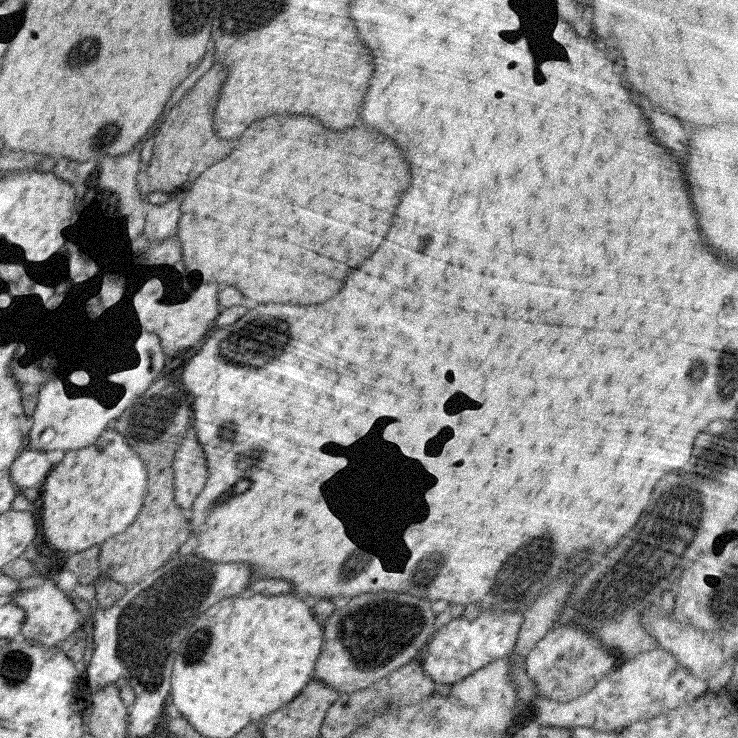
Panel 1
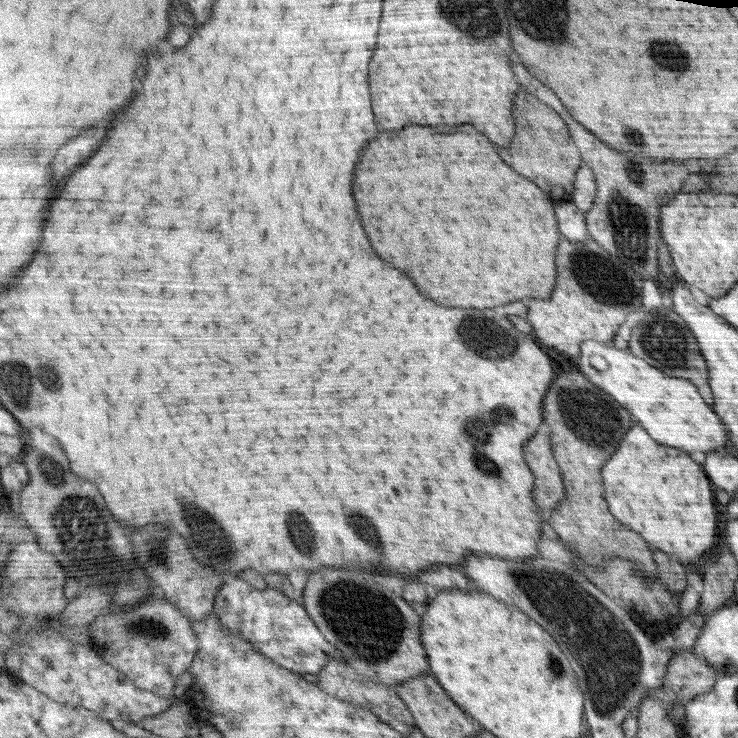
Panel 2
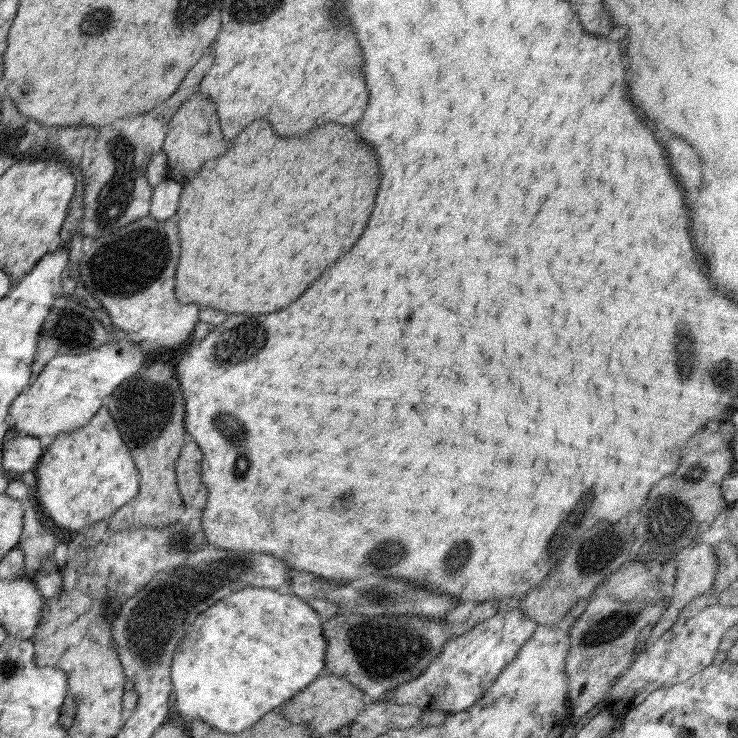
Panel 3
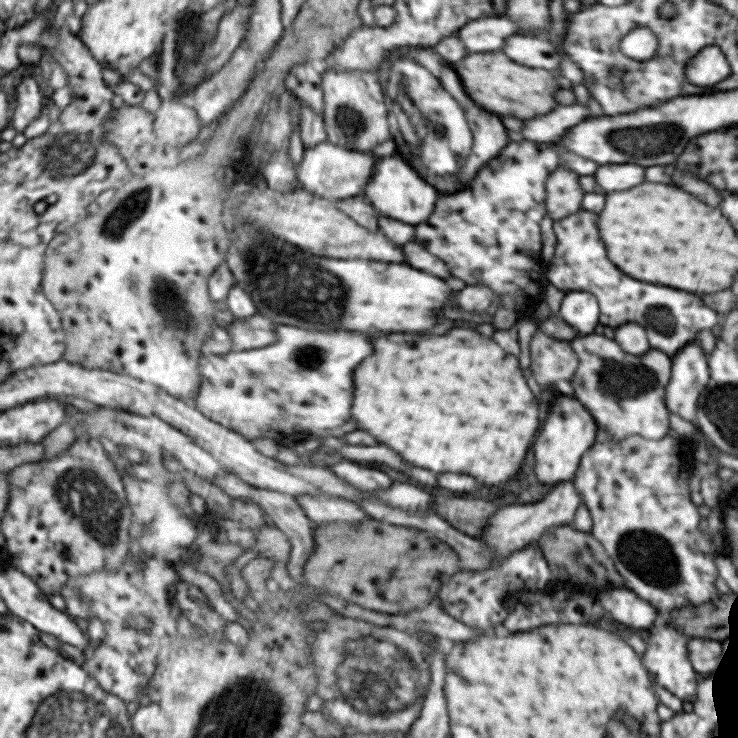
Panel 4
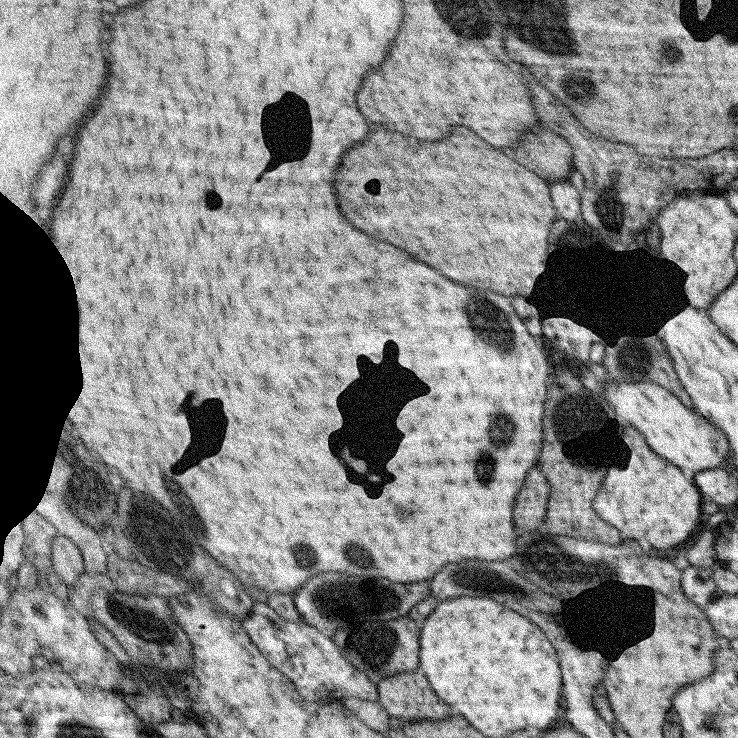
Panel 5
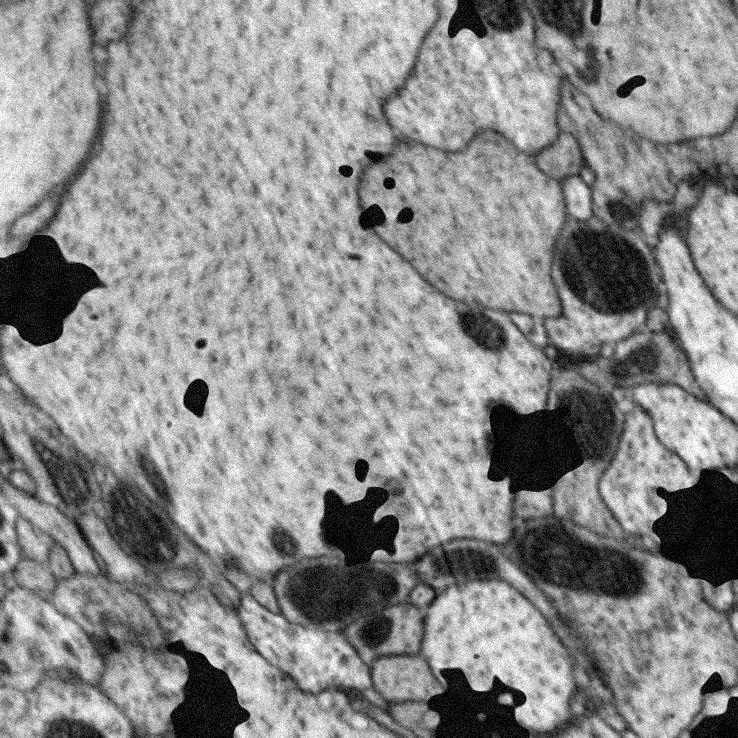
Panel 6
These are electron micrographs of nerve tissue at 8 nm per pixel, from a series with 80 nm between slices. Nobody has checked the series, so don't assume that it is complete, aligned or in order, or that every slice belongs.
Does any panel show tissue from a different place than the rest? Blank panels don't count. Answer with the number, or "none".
4

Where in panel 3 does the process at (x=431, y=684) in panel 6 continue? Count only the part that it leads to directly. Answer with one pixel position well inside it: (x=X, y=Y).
(x=329, y=703)

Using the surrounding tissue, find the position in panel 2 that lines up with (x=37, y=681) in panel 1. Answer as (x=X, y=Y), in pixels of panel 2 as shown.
(x=726, y=719)

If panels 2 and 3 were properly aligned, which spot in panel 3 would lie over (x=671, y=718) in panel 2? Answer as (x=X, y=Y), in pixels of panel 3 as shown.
(x=88, y=690)

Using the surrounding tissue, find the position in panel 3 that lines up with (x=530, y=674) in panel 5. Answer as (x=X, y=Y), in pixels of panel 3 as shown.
(x=197, y=667)

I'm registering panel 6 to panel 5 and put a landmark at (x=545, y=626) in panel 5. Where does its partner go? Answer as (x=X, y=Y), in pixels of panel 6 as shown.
(x=551, y=623)

